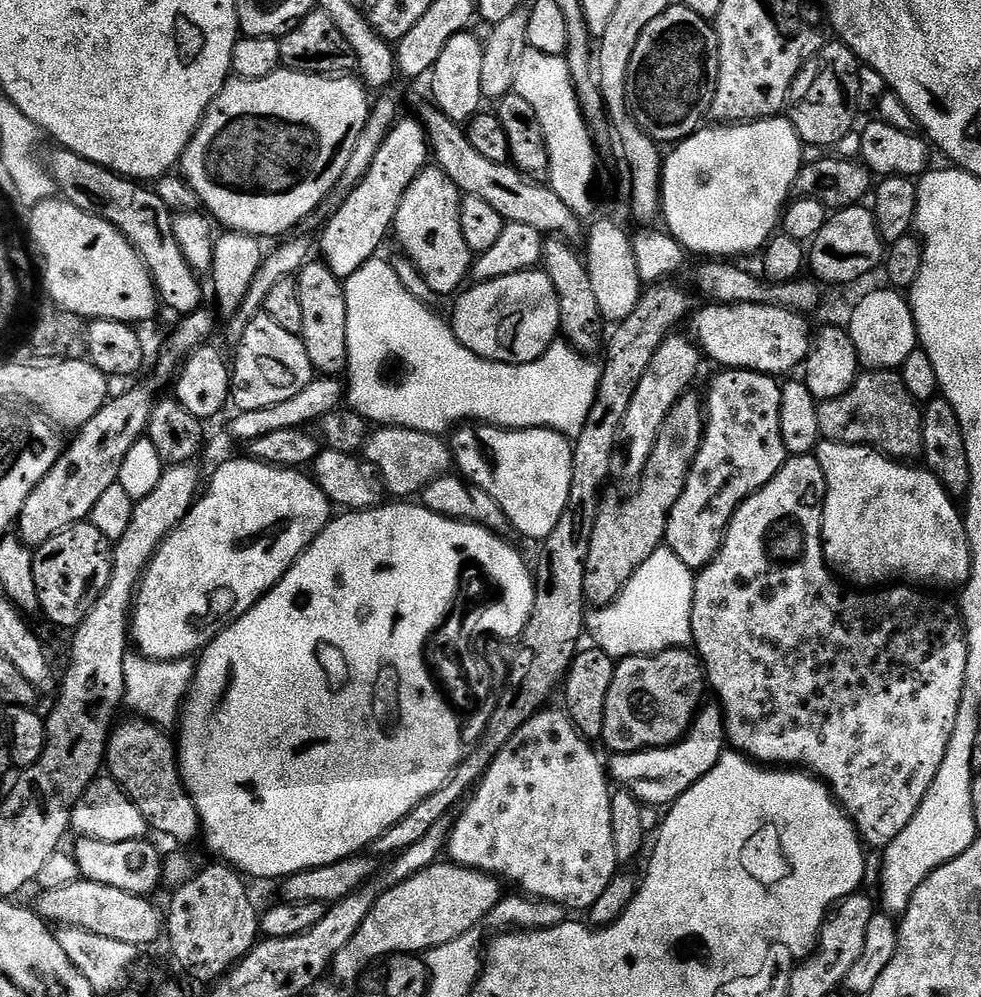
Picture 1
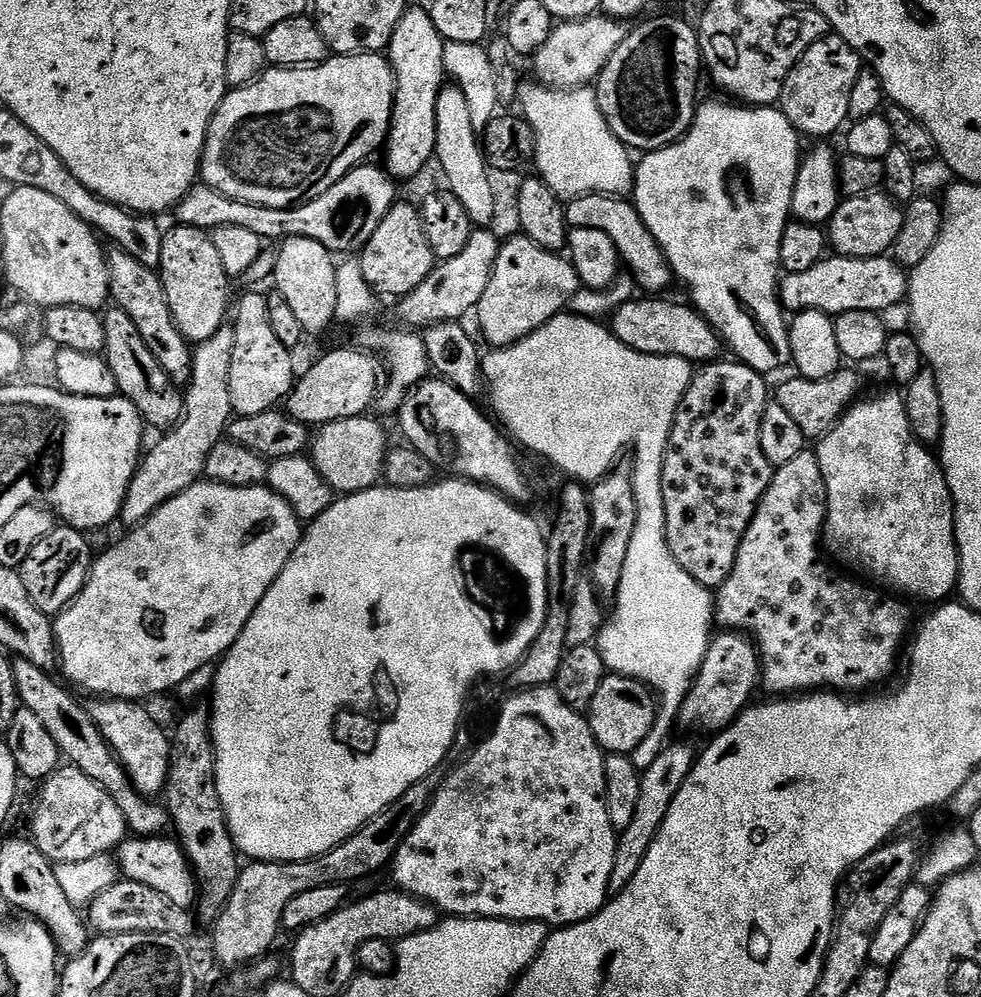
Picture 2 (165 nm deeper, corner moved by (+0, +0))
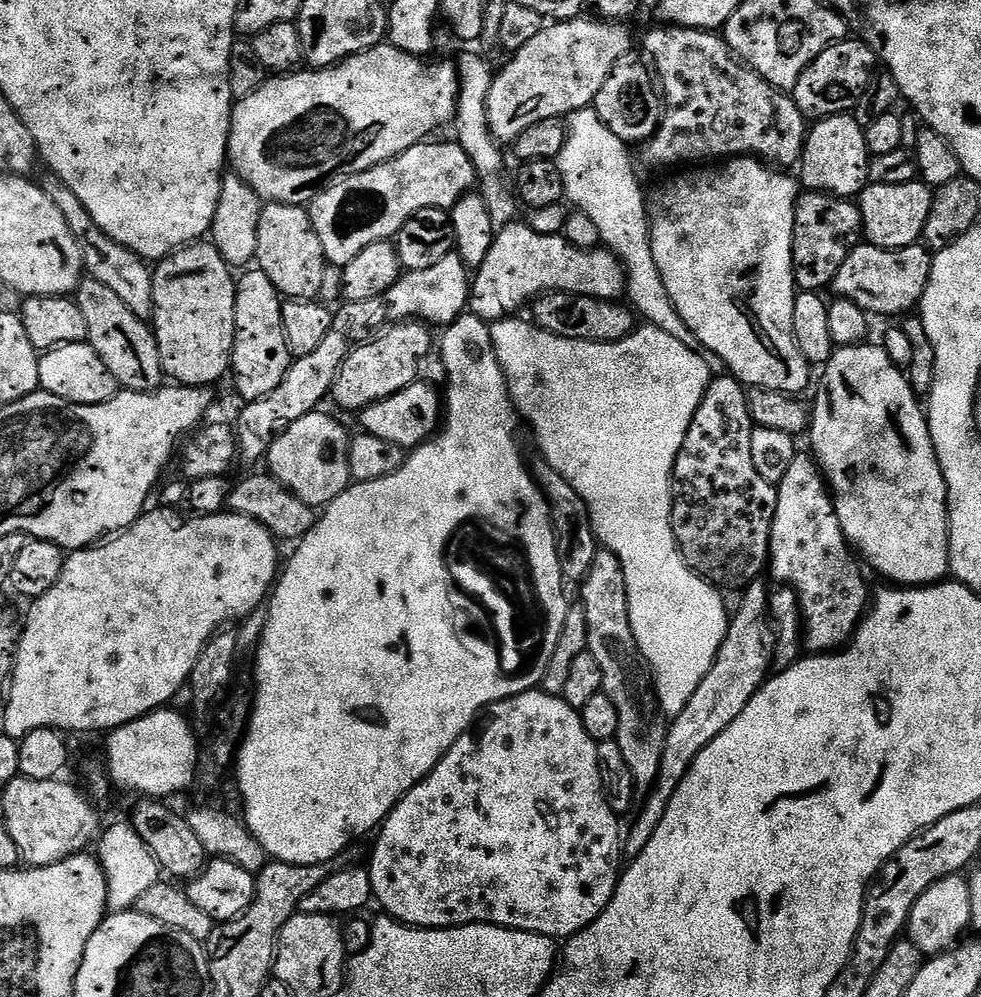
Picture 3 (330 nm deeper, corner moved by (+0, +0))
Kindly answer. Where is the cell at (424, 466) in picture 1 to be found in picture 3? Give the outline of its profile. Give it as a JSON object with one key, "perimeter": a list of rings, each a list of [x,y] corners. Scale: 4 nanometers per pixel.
{"perimeter":[[[324,410],[311,412],[306,418],[298,418],[298,422],[280,433],[270,446],[266,457],[267,471],[312,509],[323,509],[333,504],[353,483],[348,461],[349,443],[350,432],[334,417],[327,416]]]}

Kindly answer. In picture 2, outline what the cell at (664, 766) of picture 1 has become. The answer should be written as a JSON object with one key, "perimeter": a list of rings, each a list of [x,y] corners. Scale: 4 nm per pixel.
{"perimeter":[[[720,630],[713,635],[708,653],[692,688],[680,708],[679,723],[700,732],[719,734],[729,728],[753,703],[752,695],[762,684],[760,650],[751,635],[735,630]]]}

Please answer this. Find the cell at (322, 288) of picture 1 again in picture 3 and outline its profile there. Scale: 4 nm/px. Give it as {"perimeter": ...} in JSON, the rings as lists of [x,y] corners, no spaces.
{"perimeter":[[[265,203],[260,209],[258,218],[258,250],[255,263],[259,271],[274,282],[274,286],[280,292],[281,297],[289,300],[314,300],[321,294],[324,288],[324,268],[326,261],[322,242],[318,242],[318,234],[312,225],[312,219],[308,217],[308,208],[299,204],[274,204]]]}

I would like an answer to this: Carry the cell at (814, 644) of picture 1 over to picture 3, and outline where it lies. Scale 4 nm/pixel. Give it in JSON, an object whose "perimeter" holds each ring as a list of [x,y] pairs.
{"perimeter":[[[797,454],[794,462],[790,462],[790,470],[786,470],[786,478],[782,478],[782,482],[778,485],[776,497],[778,506],[774,510],[774,526],[770,530],[768,551],[770,576],[772,572],[774,579],[781,580],[779,582],[781,585],[796,591],[796,597],[800,600],[803,647],[812,654],[835,652],[845,647],[855,636],[856,629],[864,619],[864,613],[870,607],[870,592],[868,596],[868,584],[860,573],[861,565],[838,522],[836,501],[832,498],[820,465],[811,455]]]}

